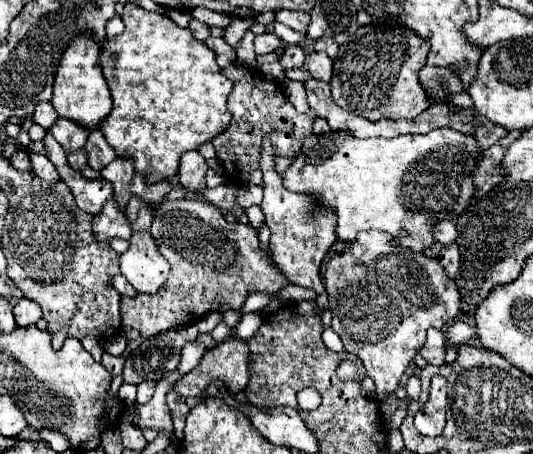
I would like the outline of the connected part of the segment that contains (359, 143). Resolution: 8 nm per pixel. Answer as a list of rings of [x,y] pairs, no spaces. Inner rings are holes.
[[[448,127],[434,129],[426,135],[398,135],[392,139],[358,139],[344,131],[328,131],[322,135],[312,133],[304,139],[298,157],[286,169],[284,187],[294,193],[314,193],[322,203],[332,207],[338,215],[336,235],[342,241],[354,241],[358,231],[378,229],[390,233],[402,247],[426,251],[434,245],[434,225],[444,219],[456,221],[476,197],[478,189],[474,187],[472,173],[480,157],[482,151],[472,135]],[[402,229],[406,229],[406,237],[400,237]]]

